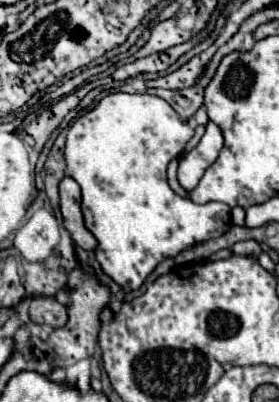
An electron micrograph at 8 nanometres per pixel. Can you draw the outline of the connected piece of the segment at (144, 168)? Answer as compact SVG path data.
M111 93L99 101L99 105L79 117L67 133L65 143L65 173L73 177L83 191L83 217L85 227L99 241L95 257L105 275L109 275L125 293L135 291L153 273L157 263L177 257L181 251L205 243L209 239L221 237L231 227L231 207L225 203L205 203L197 205L191 199L179 197L167 185L167 165L179 155L187 141L193 137L193 129L187 121L179 119L175 109L153 95L129 95Z

